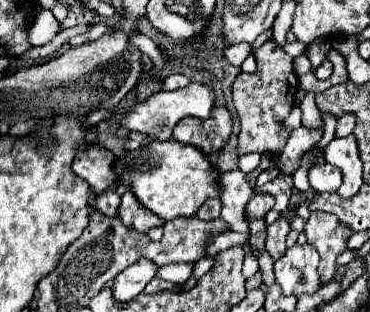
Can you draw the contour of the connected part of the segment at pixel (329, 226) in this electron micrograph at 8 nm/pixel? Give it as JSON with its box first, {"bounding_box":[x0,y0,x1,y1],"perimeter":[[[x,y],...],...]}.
{"bounding_box":[305,211,353,281],"perimeter":[[[315,211],[311,213],[307,225],[305,225],[307,243],[313,245],[319,251],[319,279],[329,281],[333,277],[335,261],[337,257],[347,251],[347,241],[353,235],[353,229],[349,225],[343,225],[337,221],[333,213]]]}

